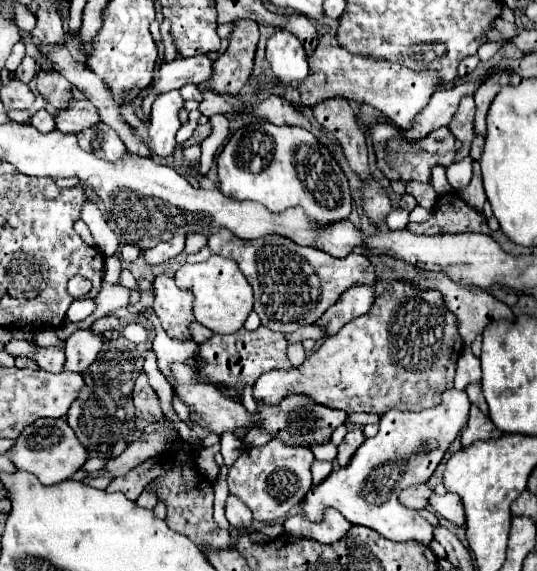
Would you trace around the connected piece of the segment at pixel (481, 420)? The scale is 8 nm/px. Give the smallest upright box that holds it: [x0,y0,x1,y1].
[462,406,502,446]

